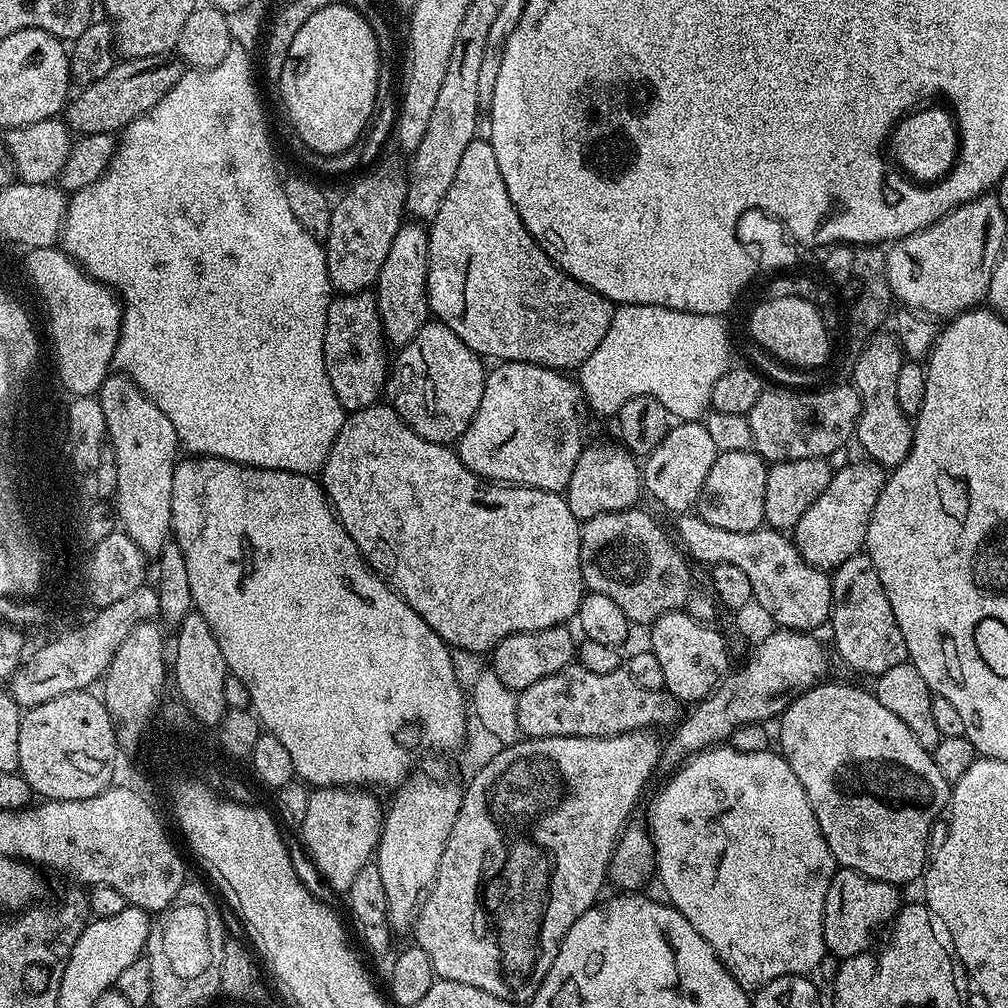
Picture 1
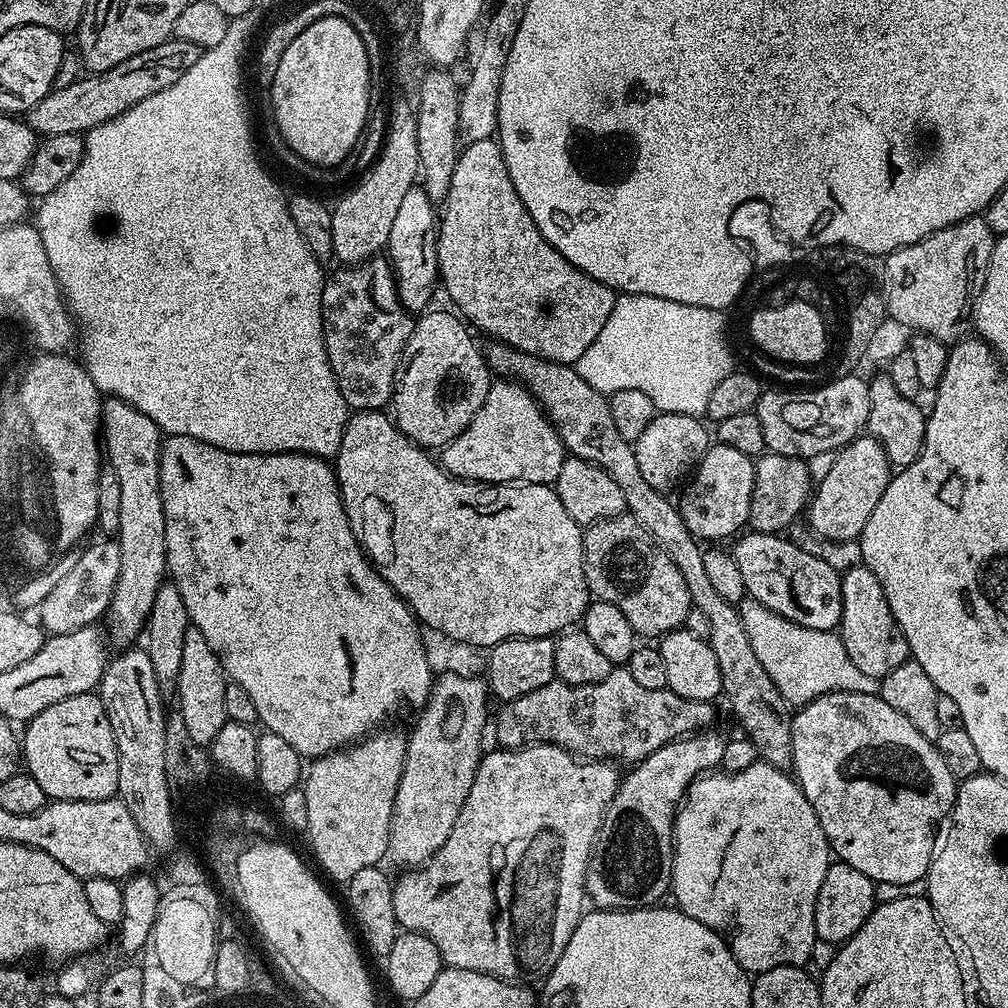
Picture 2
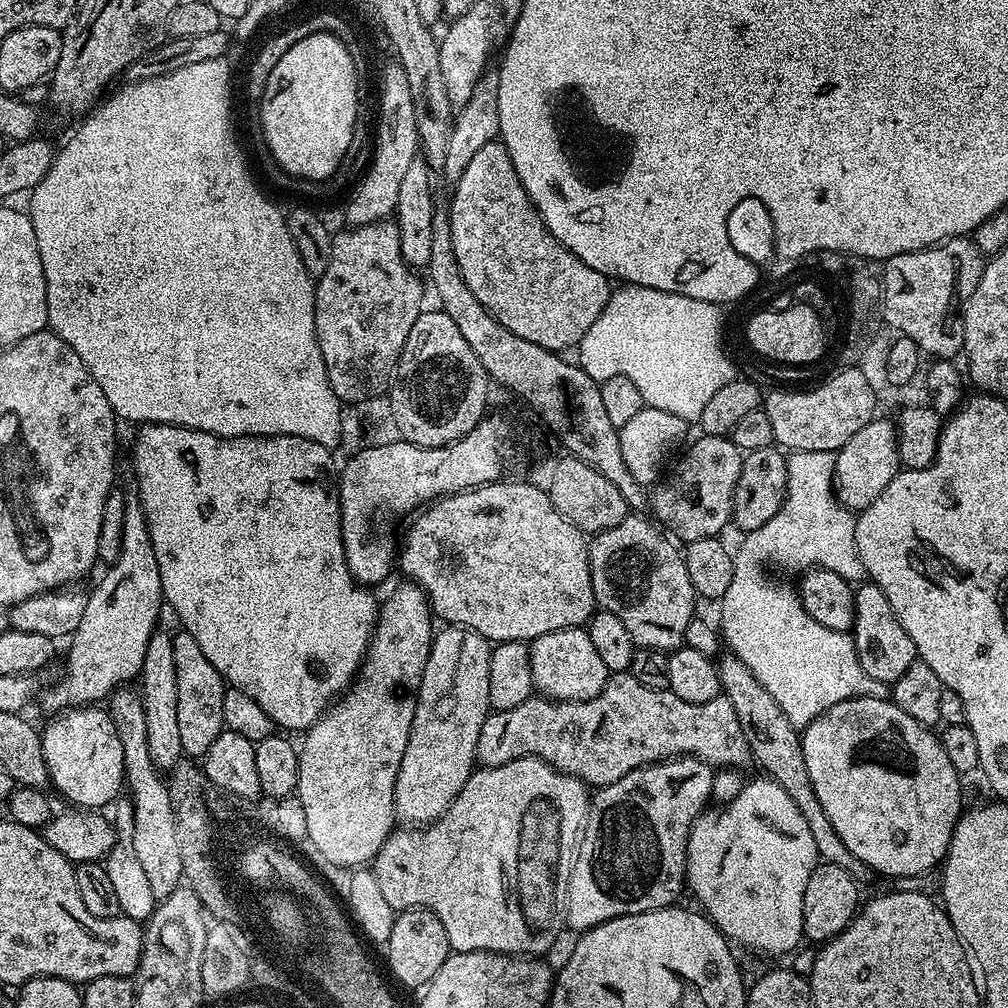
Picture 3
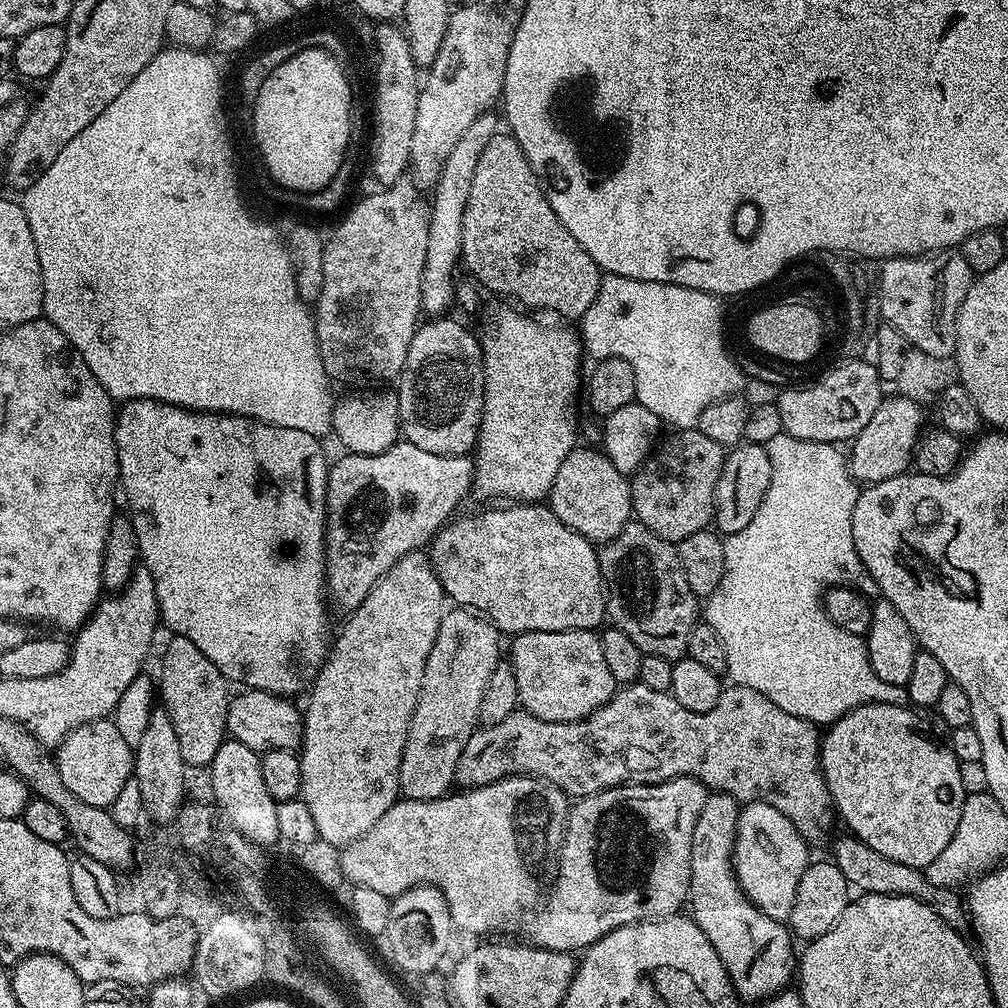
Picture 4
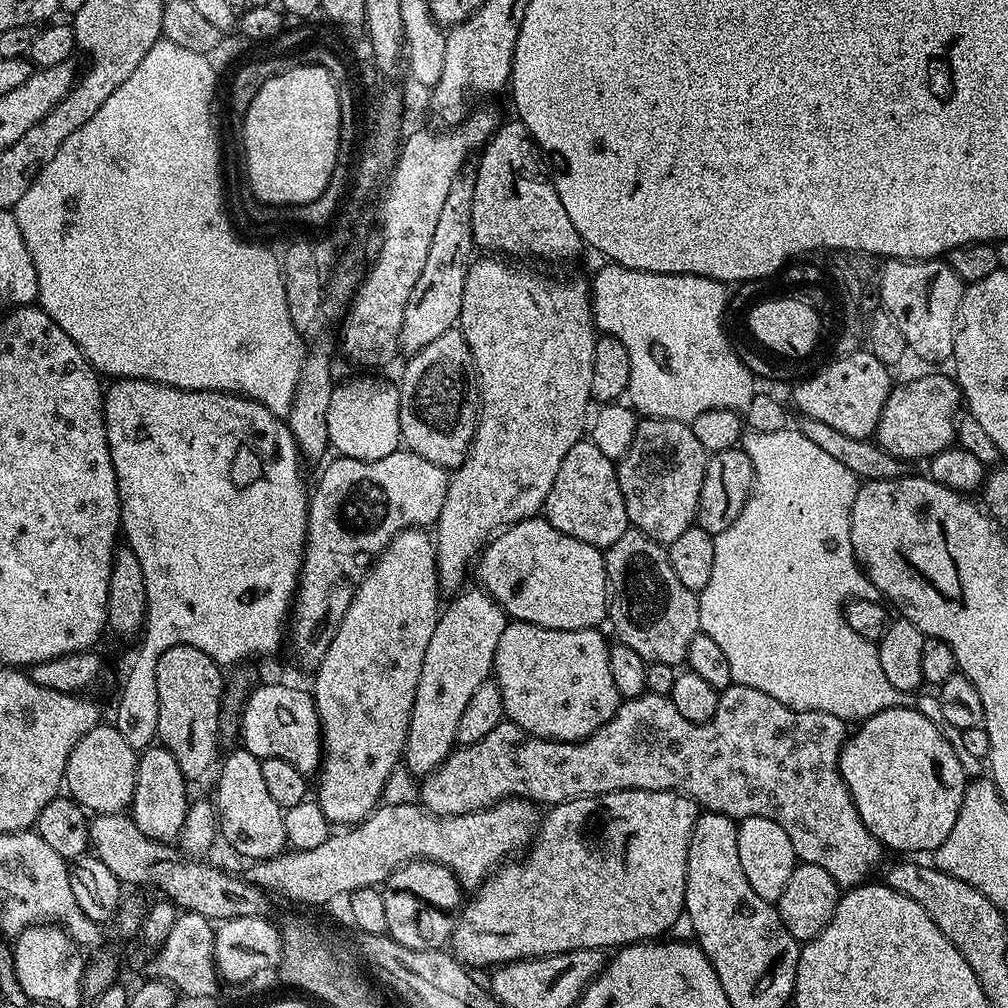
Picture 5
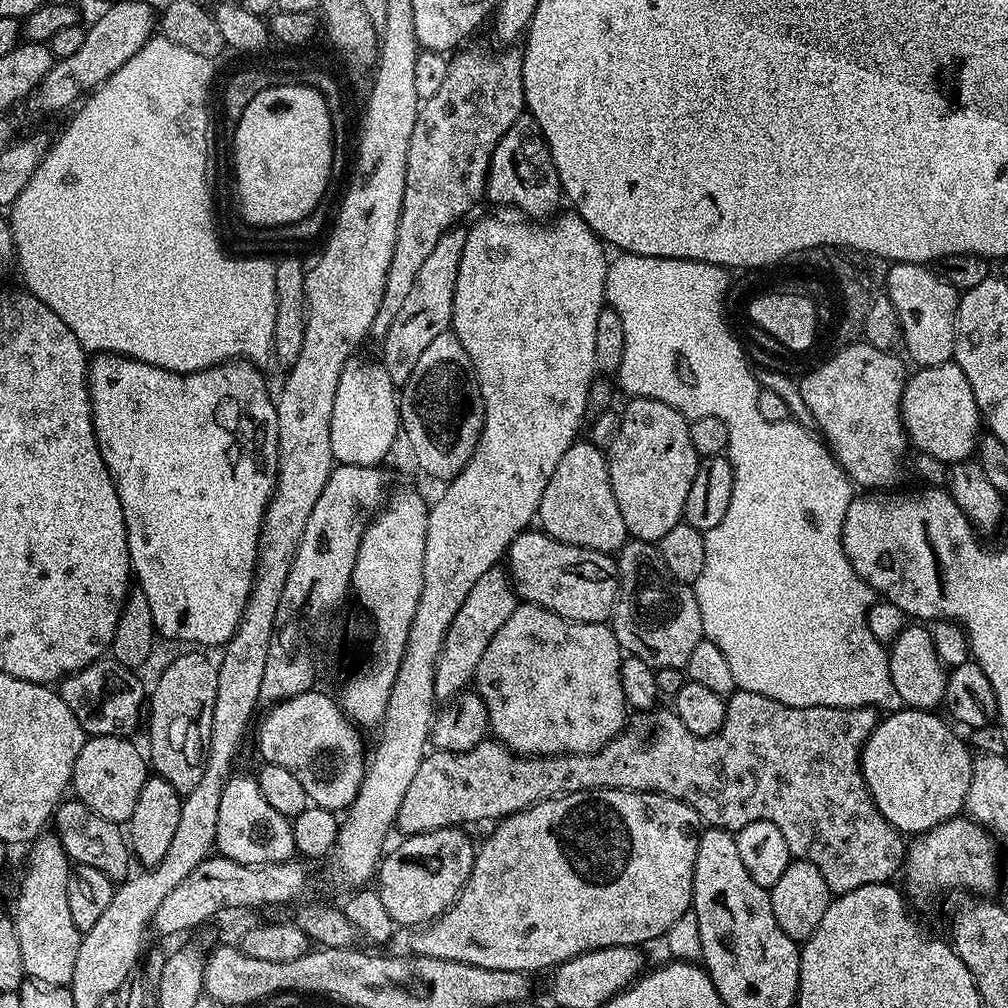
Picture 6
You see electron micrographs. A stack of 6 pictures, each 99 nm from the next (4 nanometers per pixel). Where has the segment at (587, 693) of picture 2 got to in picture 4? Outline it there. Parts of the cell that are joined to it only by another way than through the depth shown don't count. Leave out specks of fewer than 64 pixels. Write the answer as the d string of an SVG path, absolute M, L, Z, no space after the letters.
M633 682L623 685L601 708L594 710L589 716L581 720L575 720L574 722L546 722L542 718L534 718L534 714L517 710L512 712L502 722L477 727L476 731L472 733L470 742L466 742L466 750L462 750L462 758L458 758L455 783L464 788L481 788L490 782L498 782L507 776L537 776L538 779L544 780L548 784L558 786L564 791L565 796L579 798L581 796L593 796L602 790L619 788L621 784L629 783L629 781L634 784L661 784L667 780L673 780L676 776L692 776L694 779L700 780L705 788L711 791L728 792L735 800L741 802L763 802L774 806L774 810L782 810L782 814L786 814L786 818L790 818L790 822L794 822L798 834L802 834L802 838L808 841L809 845L816 846L819 840L826 839L825 841L827 841L829 839L828 831L832 828L832 820L834 821L832 796L828 793L828 787L824 781L824 773L820 770L821 739L822 732L817 725L811 724L808 720L803 720L797 716L786 714L786 710L774 706L774 702L770 702L770 698L758 694L758 690L750 690L741 684L725 687L720 693L718 706L714 706L714 710L695 712L694 710L686 710L686 706L681 706L673 698L671 692L650 690L650 686L642 686L639 682Z

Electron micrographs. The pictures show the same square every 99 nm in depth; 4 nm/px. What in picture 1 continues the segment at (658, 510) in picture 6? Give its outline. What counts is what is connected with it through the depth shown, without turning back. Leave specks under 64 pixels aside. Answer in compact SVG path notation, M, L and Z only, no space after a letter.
M752 450L719 453L702 486L698 505L699 516L710 522L710 526L718 526L718 530L745 532L761 527L764 524L768 469L766 461Z

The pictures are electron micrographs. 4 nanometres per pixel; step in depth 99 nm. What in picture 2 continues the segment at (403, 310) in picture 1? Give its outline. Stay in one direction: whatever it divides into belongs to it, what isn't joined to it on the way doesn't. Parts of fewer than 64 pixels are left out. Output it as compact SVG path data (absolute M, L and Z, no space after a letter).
M413 186L410 190L406 190L390 229L386 259L391 264L392 276L396 279L396 293L400 305L410 314L423 313L431 305L428 303L431 302L436 288L438 292L437 231L438 208L426 194L423 186Z

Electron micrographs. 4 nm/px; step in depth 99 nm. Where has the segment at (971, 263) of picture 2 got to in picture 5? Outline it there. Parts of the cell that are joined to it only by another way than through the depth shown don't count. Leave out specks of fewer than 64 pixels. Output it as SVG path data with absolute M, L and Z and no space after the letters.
M891 258L883 261L881 274L881 288L879 303L883 311L898 322L898 330L902 330L902 338L906 338L908 346L919 357L937 362L937 360L951 361L954 350L954 338L956 337L956 319L962 302L962 294L965 290L964 281L950 270L950 266L943 259L934 260L894 260Z

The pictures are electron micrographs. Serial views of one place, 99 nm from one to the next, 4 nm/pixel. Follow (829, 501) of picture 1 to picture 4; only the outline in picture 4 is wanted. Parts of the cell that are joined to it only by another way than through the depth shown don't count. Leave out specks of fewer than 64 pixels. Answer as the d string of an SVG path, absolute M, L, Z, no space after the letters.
M901 394L893 395L889 400L888 397L881 399L878 410L874 410L874 418L870 418L870 422L866 422L866 426L862 426L862 430L856 435L855 440L851 441L852 456L850 452L847 462L848 471L852 473L853 481L861 482L860 480L864 480L865 485L877 484L886 478L905 475L913 463L916 446L926 428L924 412L920 409L923 407L910 397Z

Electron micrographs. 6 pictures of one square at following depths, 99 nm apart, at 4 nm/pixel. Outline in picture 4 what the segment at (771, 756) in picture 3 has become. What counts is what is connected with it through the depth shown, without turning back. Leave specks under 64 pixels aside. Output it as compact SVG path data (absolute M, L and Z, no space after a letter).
M843 834L836 841L833 839L831 863L842 870L842 878L846 878L849 889L860 894L886 894L887 896L909 896L926 902L938 913L948 925L960 930L967 925L967 909L963 897L957 895L955 889L938 887L928 881L925 873L914 866L906 866L902 862L894 862L894 858L886 858L886 854L878 854L878 850L870 850L858 837Z

